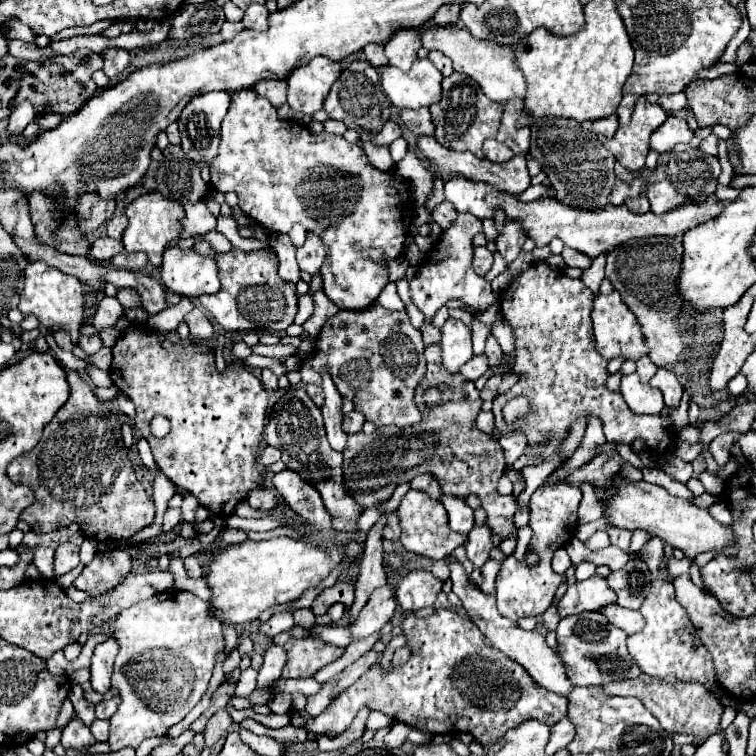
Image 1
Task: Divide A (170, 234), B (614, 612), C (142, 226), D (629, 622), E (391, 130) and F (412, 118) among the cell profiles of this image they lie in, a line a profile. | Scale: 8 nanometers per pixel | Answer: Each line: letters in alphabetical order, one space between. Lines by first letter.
A C
B D
E
F

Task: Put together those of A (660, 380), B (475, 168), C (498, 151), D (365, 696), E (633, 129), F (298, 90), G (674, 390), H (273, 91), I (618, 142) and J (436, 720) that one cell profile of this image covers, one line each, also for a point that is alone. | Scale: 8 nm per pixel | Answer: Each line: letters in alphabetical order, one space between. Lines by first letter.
A G
B
C
D J
E I
F
H

